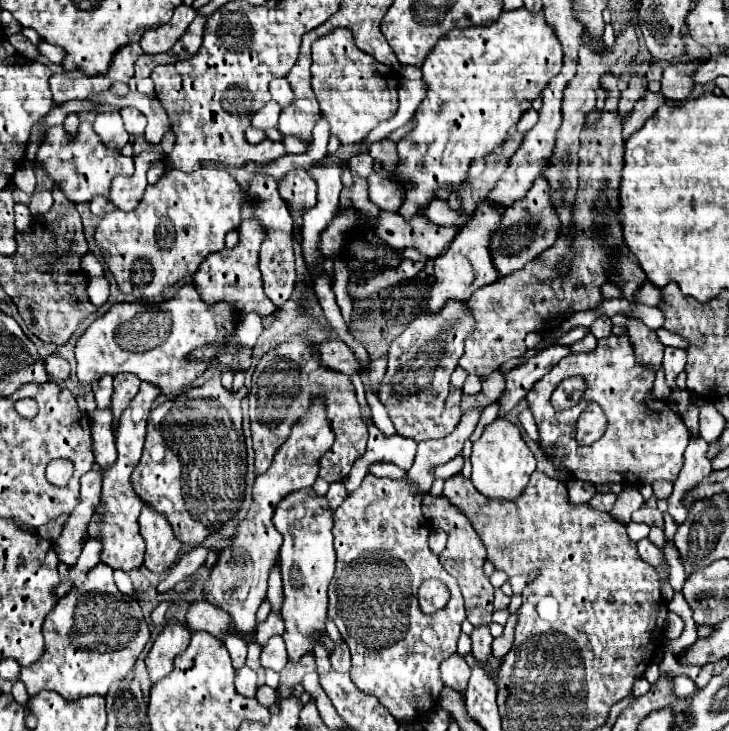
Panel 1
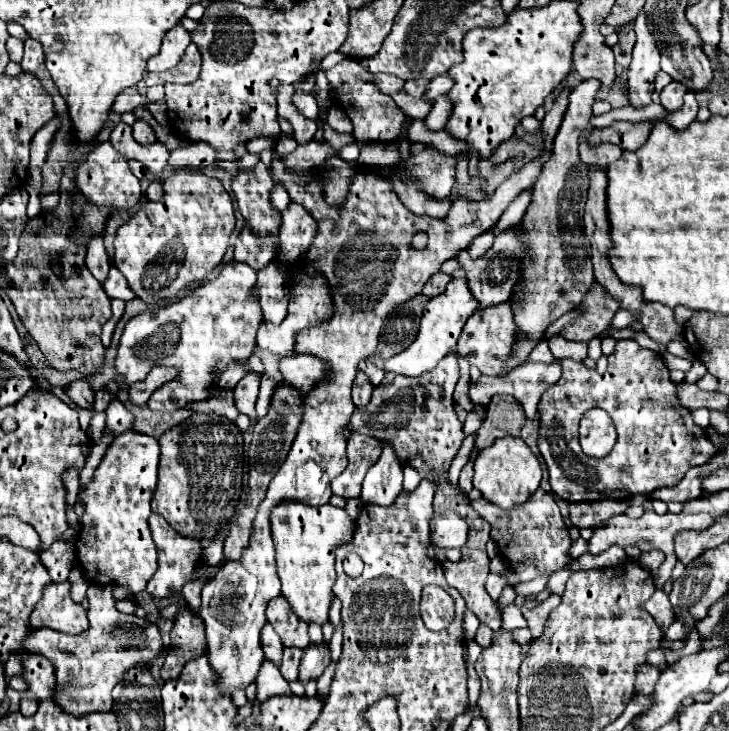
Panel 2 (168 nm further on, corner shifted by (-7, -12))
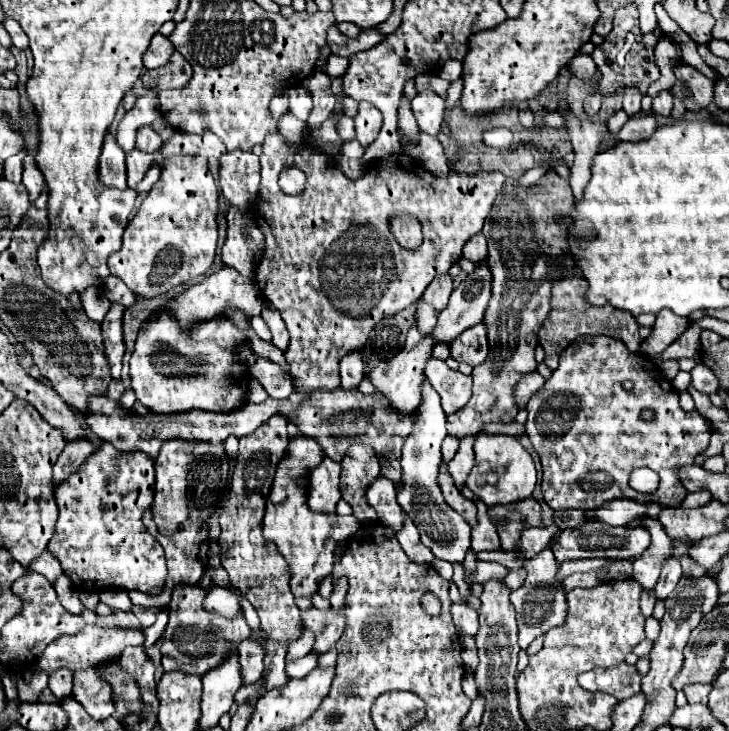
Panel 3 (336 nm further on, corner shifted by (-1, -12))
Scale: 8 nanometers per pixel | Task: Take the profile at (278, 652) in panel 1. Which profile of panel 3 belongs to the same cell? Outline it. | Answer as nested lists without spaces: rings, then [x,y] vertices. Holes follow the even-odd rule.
[[[304,632],[294,644],[290,644],[288,654],[286,654],[286,662],[294,662],[294,660],[298,660],[298,658],[304,658],[304,656],[310,652],[312,642],[314,642],[312,632]]]

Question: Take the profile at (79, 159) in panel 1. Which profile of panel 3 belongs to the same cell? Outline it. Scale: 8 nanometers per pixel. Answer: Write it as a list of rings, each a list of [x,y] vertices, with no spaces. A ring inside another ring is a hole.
[[[112,134],[104,138],[100,164],[98,164],[98,182],[102,186],[112,186],[118,190],[126,190],[126,164],[124,164],[124,152],[118,148]]]

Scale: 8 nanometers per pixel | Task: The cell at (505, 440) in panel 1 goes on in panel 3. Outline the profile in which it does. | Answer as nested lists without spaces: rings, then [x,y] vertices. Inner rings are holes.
[[[480,434],[474,444],[474,452],[476,452],[476,464],[466,480],[466,486],[478,498],[482,498],[486,506],[494,506],[494,504],[506,506],[516,500],[532,496],[536,486],[536,466],[532,456],[524,450],[524,446],[518,442],[516,436]]]

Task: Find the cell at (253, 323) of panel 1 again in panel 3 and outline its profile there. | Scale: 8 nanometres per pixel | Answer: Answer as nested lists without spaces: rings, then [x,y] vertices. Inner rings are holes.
[[[254,316],[254,318],[250,320],[250,324],[252,324],[252,328],[254,328],[254,334],[256,334],[260,340],[264,340],[264,342],[272,342],[270,328],[266,326],[266,322],[264,322],[260,316]]]

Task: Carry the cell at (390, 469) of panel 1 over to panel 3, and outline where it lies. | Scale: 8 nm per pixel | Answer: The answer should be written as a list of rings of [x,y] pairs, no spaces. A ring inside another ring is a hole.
[[[378,476],[370,488],[366,488],[368,504],[378,512],[378,520],[394,530],[400,530],[402,526],[402,508],[396,502],[396,484],[386,480],[384,476]]]

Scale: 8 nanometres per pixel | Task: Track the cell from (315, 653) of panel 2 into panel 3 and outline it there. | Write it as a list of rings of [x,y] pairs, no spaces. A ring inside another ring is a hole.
[[[312,608],[310,612],[302,614],[302,622],[306,630],[314,632],[314,652],[318,652],[318,656],[328,652],[344,632],[344,612],[336,614],[332,610],[320,612]]]

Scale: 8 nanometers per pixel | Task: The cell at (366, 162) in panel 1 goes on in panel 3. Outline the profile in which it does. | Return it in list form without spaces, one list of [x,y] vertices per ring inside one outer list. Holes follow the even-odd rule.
[[[486,262],[468,274],[452,294],[448,306],[438,314],[438,324],[434,328],[436,342],[450,342],[466,328],[482,322],[482,316],[488,308],[492,288],[492,272]]]

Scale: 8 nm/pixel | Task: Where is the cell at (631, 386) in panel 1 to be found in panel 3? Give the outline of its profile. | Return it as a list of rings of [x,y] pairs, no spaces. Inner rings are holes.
[[[582,336],[578,340],[574,340],[574,344],[570,344],[562,356],[560,356],[560,366],[552,372],[552,376],[546,380],[544,388],[532,396],[532,400],[528,402],[526,410],[528,410],[528,420],[526,420],[526,432],[532,440],[532,446],[534,450],[538,452],[540,456],[540,462],[542,462],[542,494],[544,494],[544,500],[548,502],[548,506],[552,506],[554,510],[562,510],[562,508],[582,508],[582,510],[590,510],[590,508],[600,508],[602,504],[614,500],[614,498],[640,498],[640,496],[646,496],[646,494],[638,494],[636,490],[632,490],[628,486],[628,478],[632,474],[634,468],[640,468],[640,466],[646,466],[646,468],[652,468],[654,472],[660,474],[660,486],[656,492],[652,492],[652,500],[654,502],[660,502],[664,506],[678,506],[684,496],[688,494],[686,488],[682,488],[682,482],[678,480],[678,466],[680,464],[692,464],[696,460],[698,454],[702,454],[706,448],[708,448],[708,442],[710,442],[710,434],[712,434],[712,426],[708,424],[708,420],[698,412],[684,412],[680,408],[680,396],[678,392],[672,388],[672,384],[660,384],[660,376],[654,376],[654,372],[644,364],[648,362],[644,356],[634,356],[634,352],[630,352],[626,348],[626,344],[622,344],[622,340],[616,340],[616,338],[610,338],[610,336]],[[626,380],[632,380],[632,390],[626,390],[622,384]],[[646,410],[652,410],[654,416],[650,420],[644,420],[642,418],[642,412]]]

